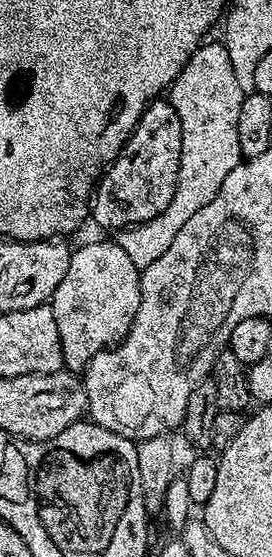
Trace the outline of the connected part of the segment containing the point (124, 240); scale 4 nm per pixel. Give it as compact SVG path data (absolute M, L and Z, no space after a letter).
M202 43L191 54L182 70L167 89L167 99L179 114L179 126L183 126L183 150L179 154L179 178L175 182L175 194L161 214L141 224L120 229L115 243L135 262L138 270L144 270L163 255L163 250L175 242L175 234L194 214L199 214L227 179L231 170L242 167L239 150L239 106L243 106L246 92L239 88L234 67L224 43Z

